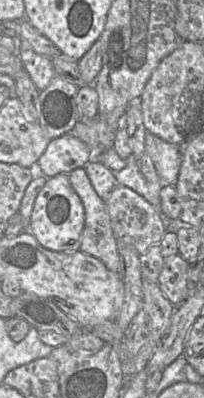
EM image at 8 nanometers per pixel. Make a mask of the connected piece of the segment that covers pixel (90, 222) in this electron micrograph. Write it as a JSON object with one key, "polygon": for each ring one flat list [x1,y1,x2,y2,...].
{"polygon":[[84,167,71,171,69,179,85,210,80,251,99,259,110,271,119,272,117,241,105,201,97,194]]}

